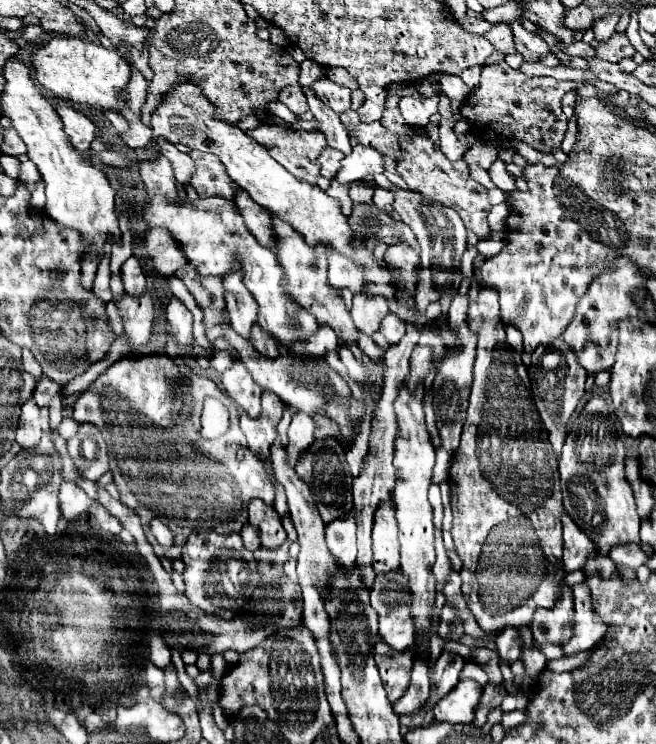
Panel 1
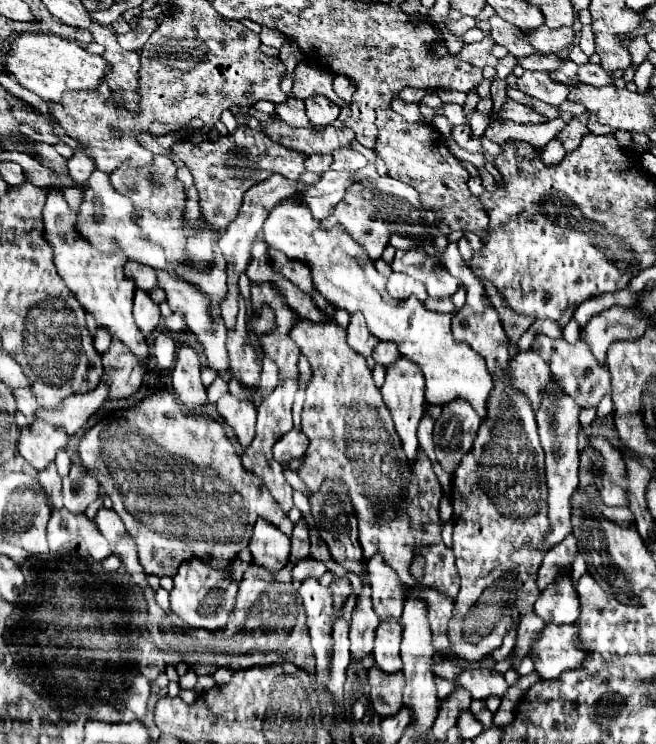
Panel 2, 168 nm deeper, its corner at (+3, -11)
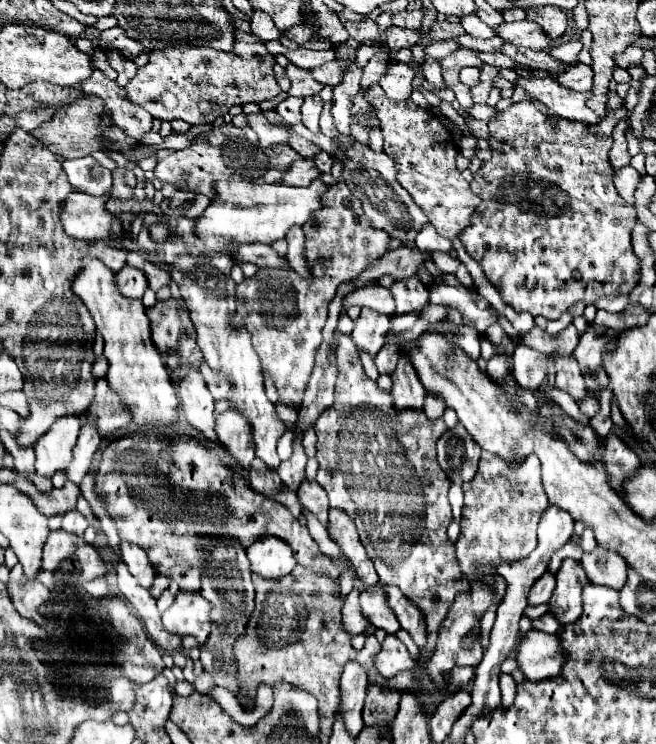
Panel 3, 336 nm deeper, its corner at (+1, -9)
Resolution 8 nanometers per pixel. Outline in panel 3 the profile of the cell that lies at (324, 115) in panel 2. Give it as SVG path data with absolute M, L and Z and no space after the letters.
M313 95L313 97L307 97L303 107L301 107L301 113L303 113L303 125L317 133L319 131L319 113L321 113L321 107L323 107L323 101L319 95Z

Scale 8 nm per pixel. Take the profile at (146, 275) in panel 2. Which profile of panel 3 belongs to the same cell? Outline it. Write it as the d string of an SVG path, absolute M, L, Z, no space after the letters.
M125 267L115 275L115 285L123 297L141 299L147 289L147 277L133 267Z

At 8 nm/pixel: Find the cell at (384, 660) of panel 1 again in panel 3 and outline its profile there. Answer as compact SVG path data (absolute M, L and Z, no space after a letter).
M371 685L367 689L367 699L363 707L363 721L365 727L387 727L391 725L393 717L397 715L399 709L399 693L381 689L379 685Z

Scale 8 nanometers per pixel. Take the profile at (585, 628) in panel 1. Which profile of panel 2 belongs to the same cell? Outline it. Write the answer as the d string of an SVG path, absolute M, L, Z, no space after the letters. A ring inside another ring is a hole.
M547 625L539 641L531 647L529 657L535 661L535 671L543 679L557 679L563 671L577 669L587 659L587 651L579 647L577 625ZM563 631L563 643L559 643Z

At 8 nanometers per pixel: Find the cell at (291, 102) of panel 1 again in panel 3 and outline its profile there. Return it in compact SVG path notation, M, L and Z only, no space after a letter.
M285 97L277 105L277 113L283 117L283 121L287 125L295 125L295 123L301 121L301 105L303 105L303 99L299 99L299 97Z

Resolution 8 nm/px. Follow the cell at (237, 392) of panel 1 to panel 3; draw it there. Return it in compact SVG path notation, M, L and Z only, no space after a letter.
M229 409L217 417L215 431L221 445L231 453L231 457L235 457L239 467L249 469L251 461L255 459L255 453L253 453L253 441L249 441L249 425L245 417Z

